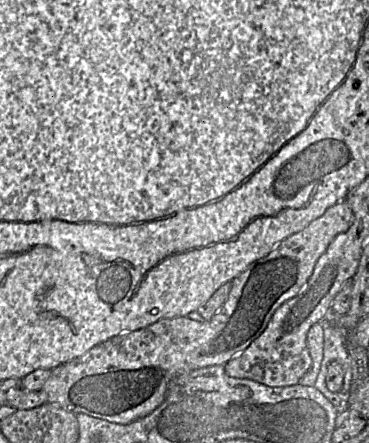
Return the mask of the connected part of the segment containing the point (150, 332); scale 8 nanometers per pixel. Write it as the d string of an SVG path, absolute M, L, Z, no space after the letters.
M345 200L329 207L306 228L285 238L268 255L250 264L233 279L227 300L210 320L198 322L187 316L160 319L145 328L115 336L84 355L55 367L40 390L44 394L44 403L122 425L146 417L164 402L173 380L193 370L225 365L248 348L266 329L275 311L297 295L329 244L338 234L346 232L352 222L353 213Z

